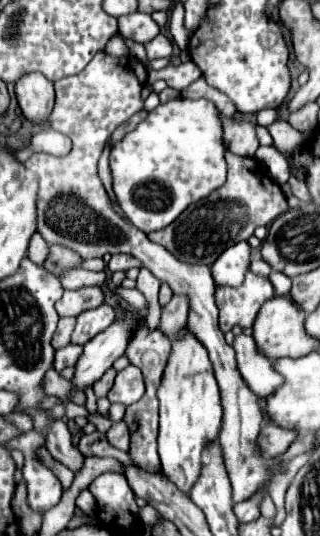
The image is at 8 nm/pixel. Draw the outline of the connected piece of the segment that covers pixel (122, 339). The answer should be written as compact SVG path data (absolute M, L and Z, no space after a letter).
M125 316L125 320L113 322L83 346L83 354L75 364L75 376L71 380L73 390L83 392L93 386L113 366L113 362L123 356L135 320L137 316Z

